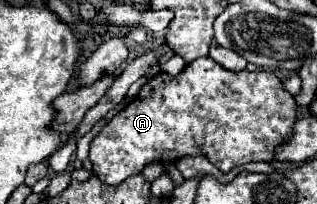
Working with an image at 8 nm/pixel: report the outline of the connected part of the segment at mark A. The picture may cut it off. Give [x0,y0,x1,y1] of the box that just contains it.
[90,57,296,185]

